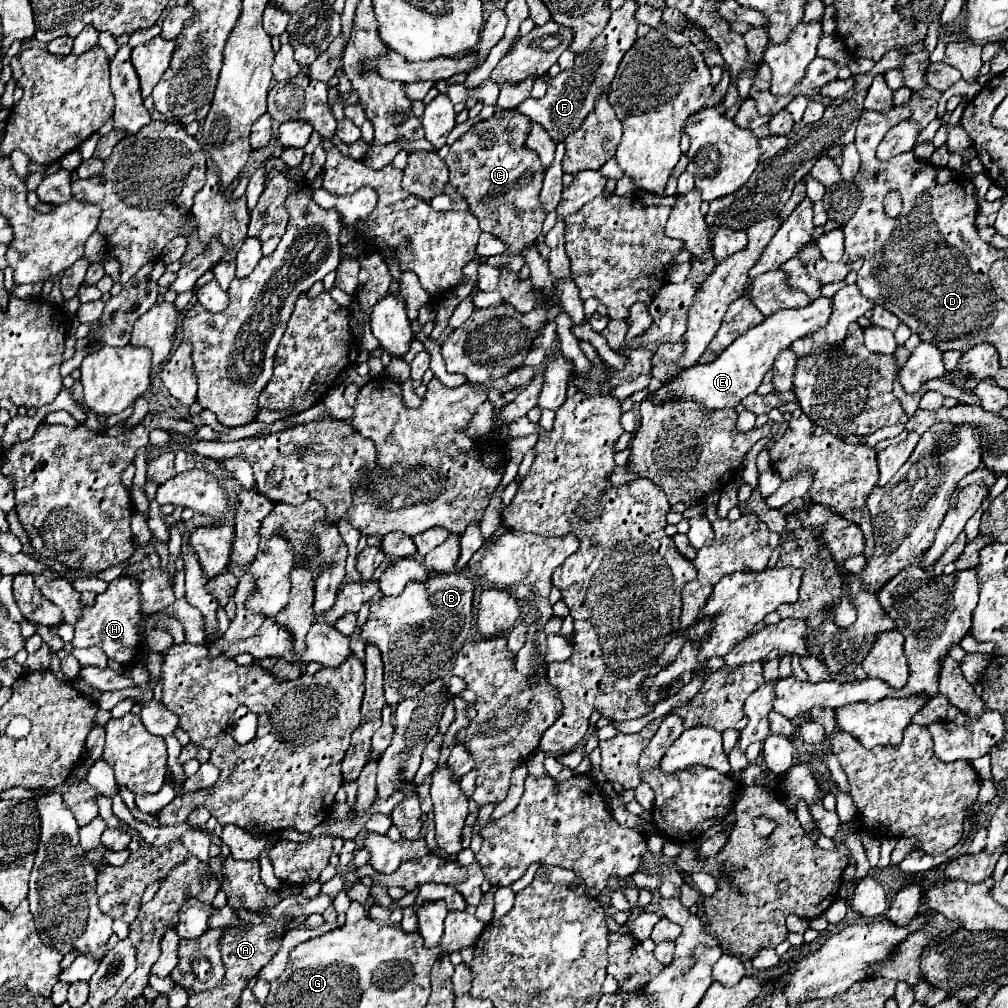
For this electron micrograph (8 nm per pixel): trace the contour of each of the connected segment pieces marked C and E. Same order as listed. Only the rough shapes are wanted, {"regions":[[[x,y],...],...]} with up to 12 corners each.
{"regions":[[[505,109],[445,157],[481,231],[519,255],[547,217],[531,121]],[[831,297],[777,311],[655,401],[733,409],[777,353],[827,325]]]}

